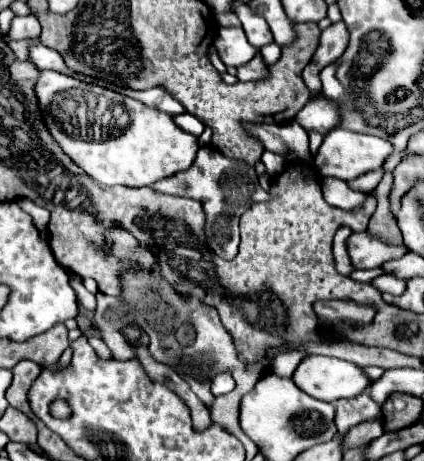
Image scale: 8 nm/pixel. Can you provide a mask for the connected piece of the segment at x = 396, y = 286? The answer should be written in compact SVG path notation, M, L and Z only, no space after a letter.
M384 274L384 276L376 278L372 284L374 284L380 292L388 292L388 294L392 294L392 296L400 296L400 294L406 290L406 282L400 280L400 278L396 278L396 276L390 276L390 274Z

